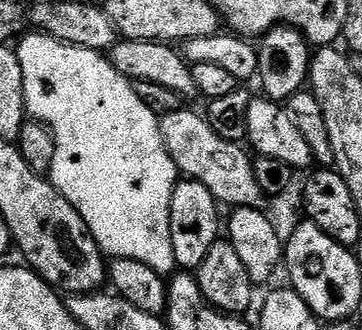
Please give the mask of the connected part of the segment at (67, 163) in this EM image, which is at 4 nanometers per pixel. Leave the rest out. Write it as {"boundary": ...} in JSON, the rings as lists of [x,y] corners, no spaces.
{"boundary":[[[27,33],[18,40],[17,50],[21,61],[21,73],[25,73],[27,114],[30,118],[36,119],[39,123],[44,123],[49,128],[57,145],[57,153],[53,153],[53,165],[49,172],[51,184],[61,193],[61,197],[65,197],[65,201],[69,201],[69,205],[73,205],[73,209],[77,209],[77,213],[81,213],[81,221],[85,221],[89,233],[93,233],[93,237],[97,241],[97,245],[103,250],[104,256],[111,259],[141,261],[144,265],[149,265],[149,269],[157,269],[157,273],[164,277],[176,274],[173,237],[169,237],[169,205],[173,201],[173,189],[176,183],[180,182],[181,176],[179,170],[175,168],[173,157],[169,157],[169,153],[165,149],[165,141],[159,128],[160,116],[155,115],[141,101],[141,98],[137,97],[132,80],[126,79],[106,54],[90,51],[77,45],[62,43],[42,33],[31,34],[35,35]]]}

